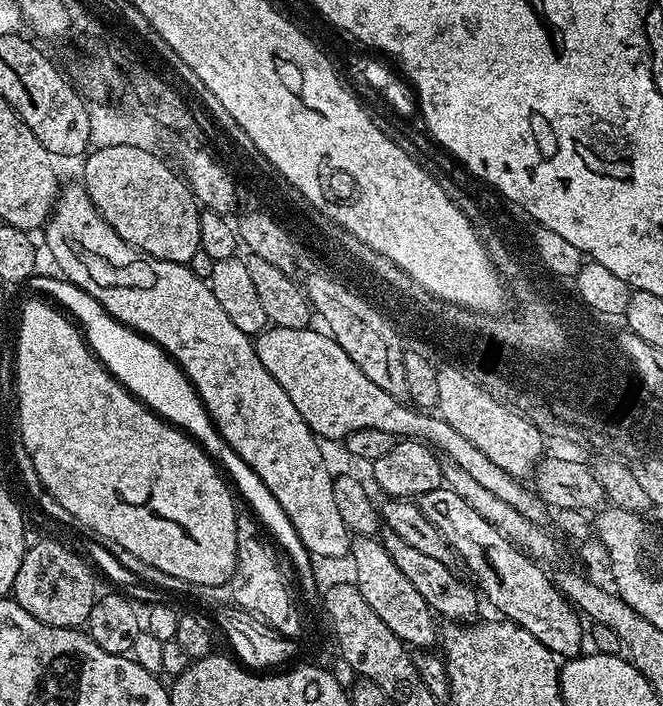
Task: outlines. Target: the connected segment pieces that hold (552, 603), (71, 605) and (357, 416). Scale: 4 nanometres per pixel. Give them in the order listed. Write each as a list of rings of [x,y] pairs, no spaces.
[[[441,486],[419,496],[418,503],[428,523],[434,525],[442,534],[442,538],[448,543],[453,553],[464,559],[465,566],[472,571],[473,578],[480,583],[478,588],[483,599],[485,601],[488,599],[500,611],[497,613],[503,619],[530,630],[530,634],[534,634],[534,638],[538,638],[538,642],[542,642],[542,646],[546,646],[557,658],[581,655],[584,648],[582,646],[586,644],[586,628],[584,624],[580,625],[581,617],[578,615],[577,609],[564,599],[564,595],[556,588],[553,577],[547,576],[540,569],[543,567],[537,561],[533,560],[527,552],[522,552],[516,545],[511,544],[497,528],[490,526],[490,522],[486,522],[486,518],[482,518],[482,514],[478,514],[478,510],[472,509],[467,495],[459,496],[454,489]]]
[[[40,540],[36,545],[29,547],[22,558],[22,566],[18,566],[18,578],[14,578],[14,586],[11,595],[16,603],[22,606],[38,622],[55,628],[79,628],[83,629],[90,618],[90,610],[96,605],[98,591],[96,592],[96,580],[88,569],[88,564],[76,552],[71,552],[64,544],[56,540]]]
[[[268,326],[255,337],[254,343],[262,366],[266,366],[266,370],[278,382],[278,386],[282,386],[282,390],[286,390],[286,394],[290,394],[290,402],[294,402],[294,407],[298,409],[299,419],[317,438],[324,442],[327,440],[340,442],[344,437],[358,430],[386,430],[386,434],[397,438],[421,441],[435,449],[441,457],[449,456],[453,466],[458,471],[465,472],[481,488],[481,493],[494,494],[497,498],[502,498],[502,502],[506,502],[514,510],[518,510],[518,514],[522,514],[522,518],[528,518],[530,522],[541,526],[548,524],[550,509],[535,490],[531,487],[526,488],[521,479],[506,474],[506,470],[502,470],[502,466],[497,466],[490,458],[486,458],[486,454],[482,454],[482,450],[478,450],[478,446],[474,446],[474,442],[469,442],[464,435],[458,434],[458,430],[454,430],[454,426],[450,426],[450,422],[446,422],[440,415],[409,406],[403,399],[391,396],[381,387],[374,386],[362,370],[351,361],[350,355],[346,354],[342,346],[332,339],[327,331],[315,332],[314,329],[315,327],[312,326],[307,328]]]

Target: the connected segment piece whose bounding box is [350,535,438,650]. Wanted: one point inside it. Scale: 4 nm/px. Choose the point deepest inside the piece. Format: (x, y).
(391, 596)

